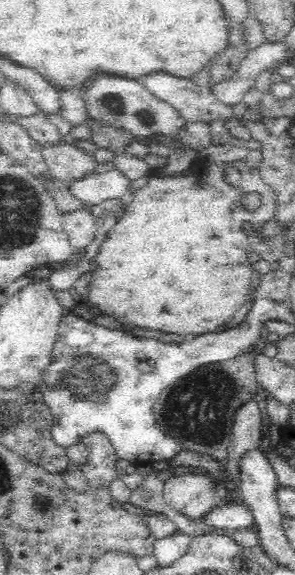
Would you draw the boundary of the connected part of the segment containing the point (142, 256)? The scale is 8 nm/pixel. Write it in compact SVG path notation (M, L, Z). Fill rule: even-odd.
M196 155L196 161L194 161L194 163L196 163L196 165L194 165L192 169L185 170L179 175L152 177L144 187L132 191L134 200L127 210L119 212L118 222L108 231L106 239L102 241L98 254L92 261L90 271L90 277L92 277L92 279L90 279L90 285L88 285L88 297L86 297L85 304L91 308L96 307L94 310L98 314L108 315L108 317L112 317L116 323L126 326L122 327L122 332L128 335L133 335L136 329L150 329L150 331L160 331L160 333L173 333L184 338L202 336L214 332L217 328L222 328L229 323L232 315L234 315L236 310L248 299L248 291L254 268L250 262L250 257L248 257L250 251L249 236L244 234L242 223L248 222L248 224L251 224L254 229L257 230L264 222L273 220L274 209L276 209L276 204L274 204L276 196L274 196L272 190L262 182L259 168L252 167L245 160L213 163L209 162L205 156ZM228 169L236 169L236 171L240 173L240 185L238 185L238 187L232 187L230 183L226 183L226 171L228 171ZM248 193L257 193L260 195L260 207L253 213L246 210L241 203L242 195Z

